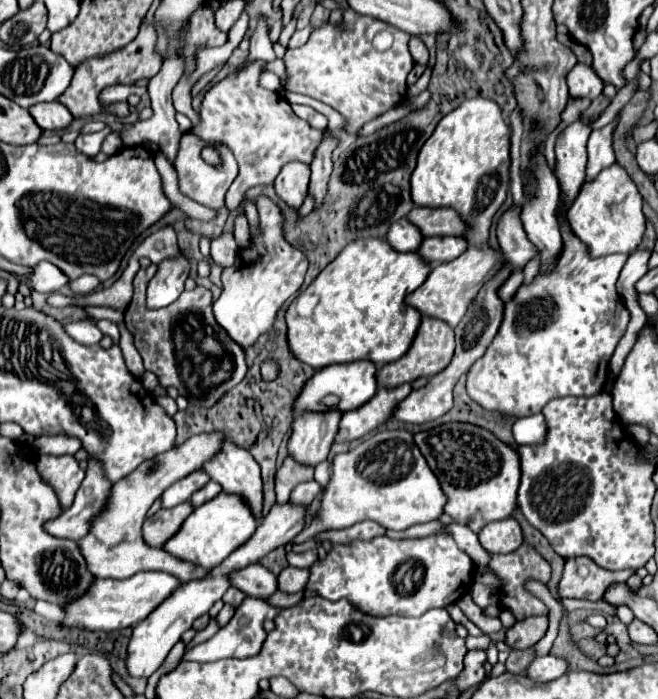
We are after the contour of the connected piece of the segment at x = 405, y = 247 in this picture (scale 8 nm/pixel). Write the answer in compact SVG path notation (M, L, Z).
M401 218L399 222L395 222L395 226L391 226L387 240L399 252L413 252L421 246L423 234L413 222L409 222L407 218Z

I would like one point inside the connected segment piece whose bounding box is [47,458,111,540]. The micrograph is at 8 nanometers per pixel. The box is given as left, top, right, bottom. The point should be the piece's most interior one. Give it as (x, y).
(74, 523)

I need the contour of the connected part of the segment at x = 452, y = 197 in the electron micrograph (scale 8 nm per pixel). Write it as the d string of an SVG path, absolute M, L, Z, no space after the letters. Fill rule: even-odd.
M471 98L449 112L423 144L417 168L411 176L411 194L417 206L451 206L471 226L465 238L471 244L483 244L495 212L507 198L509 188L509 126L505 126L501 108L489 98Z

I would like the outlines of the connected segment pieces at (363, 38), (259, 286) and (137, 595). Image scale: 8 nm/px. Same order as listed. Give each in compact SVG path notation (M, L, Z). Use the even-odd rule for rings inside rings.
M347 10L343 14L341 26L323 24L321 28L313 30L307 44L285 52L285 88L289 92L307 94L331 106L345 118L345 132L357 136L365 122L381 116L383 112L395 108L405 100L405 80L413 68L413 58L407 48L409 38L409 34L399 32L395 26L389 26L387 22L375 18L357 18L357 12ZM381 30L393 34L393 44L385 52L373 48L373 36Z
M261 196L257 200L257 210L261 236L251 240L249 248L239 250L235 266L223 270L223 292L217 302L213 302L215 320L225 328L231 338L235 338L235 342L239 342L239 346L243 346L243 350L253 346L261 334L273 328L279 308L289 296L293 296L301 288L309 266L305 254L293 248L283 238L281 210L267 196Z
M139 572L127 580L95 580L91 590L79 602L65 606L67 618L63 626L77 626L85 630L123 630L129 626L137 626L145 620L165 598L169 598L181 582L167 572Z

